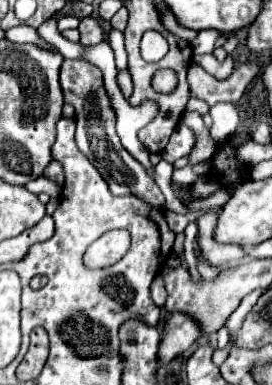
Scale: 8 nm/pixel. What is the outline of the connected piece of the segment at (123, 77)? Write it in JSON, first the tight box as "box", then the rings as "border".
{"box":[117,69,131,99],"border":[[[127,69],[117,73],[117,85],[119,85],[119,89],[123,91],[123,95],[129,99],[129,95],[131,95],[131,75],[129,75]]]}

